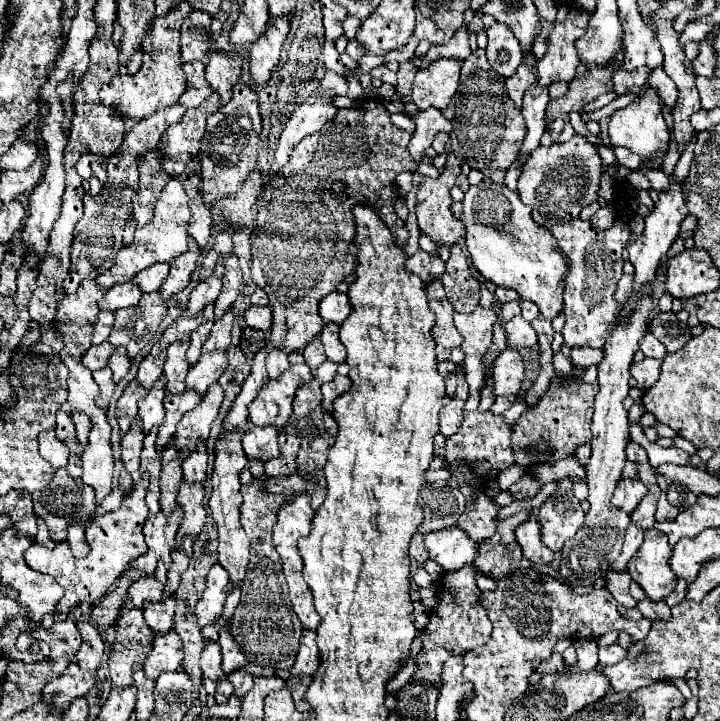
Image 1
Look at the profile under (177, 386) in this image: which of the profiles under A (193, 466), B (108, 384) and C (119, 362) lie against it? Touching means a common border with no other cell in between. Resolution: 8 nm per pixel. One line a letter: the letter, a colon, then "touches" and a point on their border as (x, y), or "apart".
A: apart
B: apart
C: apart

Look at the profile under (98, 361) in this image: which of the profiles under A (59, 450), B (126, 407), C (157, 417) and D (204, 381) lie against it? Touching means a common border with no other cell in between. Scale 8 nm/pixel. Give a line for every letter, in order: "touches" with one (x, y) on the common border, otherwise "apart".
A: apart
B: apart
C: apart
D: apart

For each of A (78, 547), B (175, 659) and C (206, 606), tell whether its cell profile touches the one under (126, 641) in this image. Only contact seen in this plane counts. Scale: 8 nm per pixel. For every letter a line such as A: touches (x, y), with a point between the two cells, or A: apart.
A: apart
B: touches (148, 651)
C: apart

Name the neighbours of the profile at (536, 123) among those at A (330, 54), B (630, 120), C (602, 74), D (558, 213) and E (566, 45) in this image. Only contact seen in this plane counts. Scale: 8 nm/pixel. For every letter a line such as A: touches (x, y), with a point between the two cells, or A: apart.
A: apart
B: apart
C: touches (545, 110)
D: touches (531, 153)
E: touches (540, 88)

